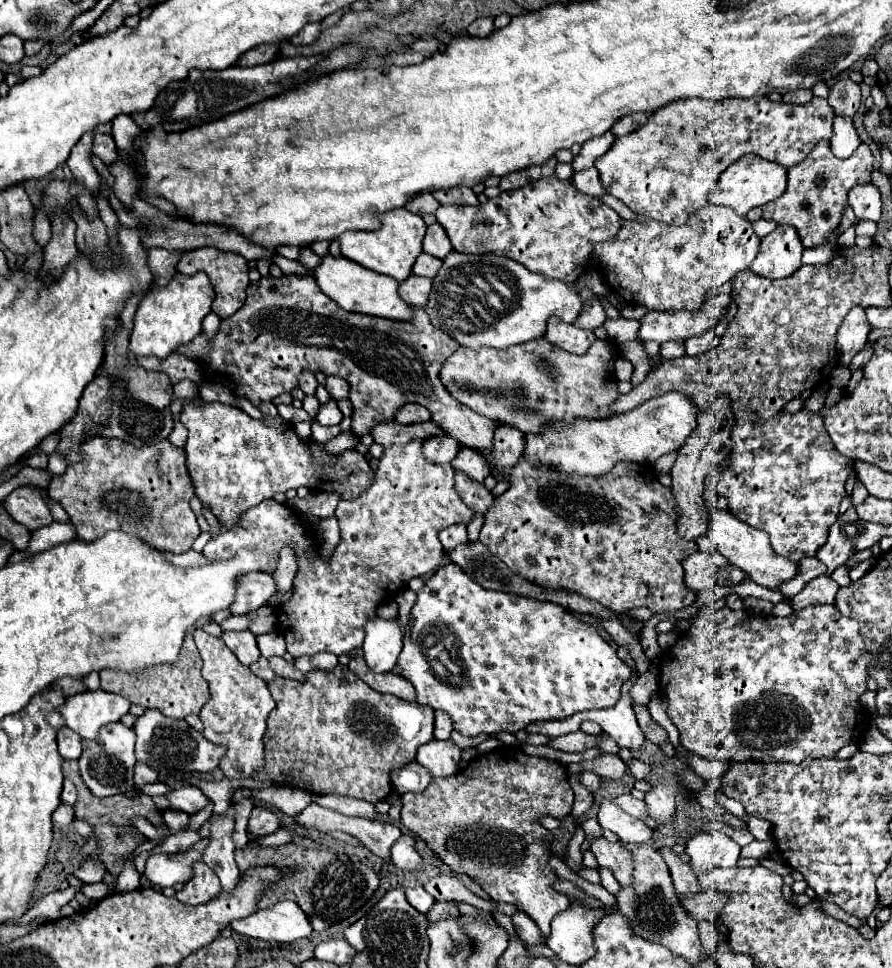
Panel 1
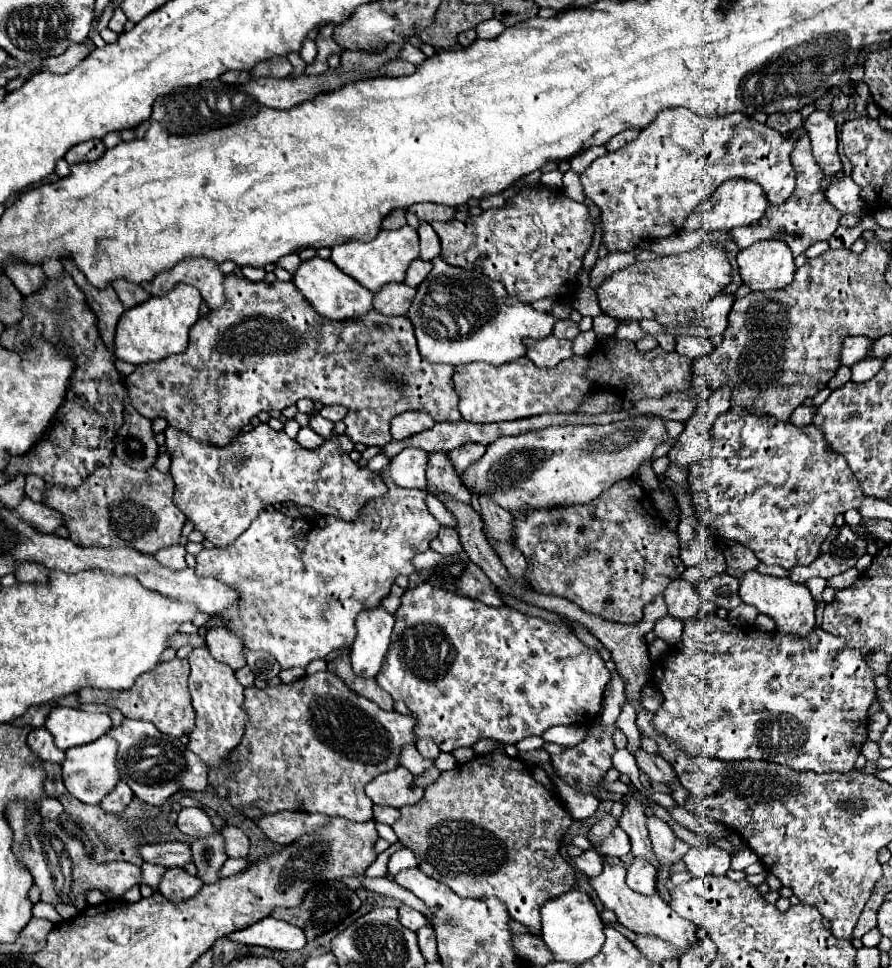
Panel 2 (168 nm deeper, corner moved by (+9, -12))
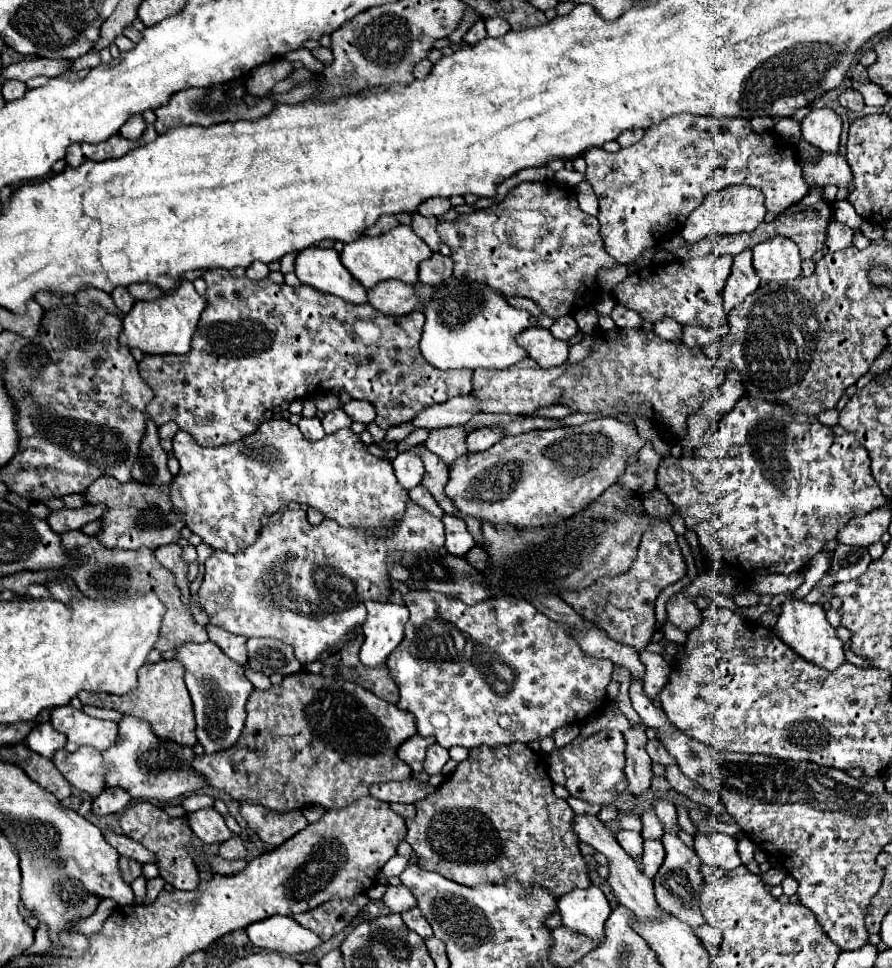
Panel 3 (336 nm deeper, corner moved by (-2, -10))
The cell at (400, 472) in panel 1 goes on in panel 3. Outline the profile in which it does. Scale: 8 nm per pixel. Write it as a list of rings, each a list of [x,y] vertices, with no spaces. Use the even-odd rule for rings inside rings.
[[[408,502],[406,514],[400,526],[388,538],[372,538],[362,530],[342,528],[334,520],[322,520],[318,526],[310,526],[302,510],[284,512],[282,520],[266,524],[260,538],[240,554],[228,554],[216,550],[206,562],[204,582],[198,590],[200,608],[208,614],[210,624],[222,626],[232,634],[244,634],[246,638],[276,638],[290,644],[296,658],[306,664],[314,662],[322,650],[340,642],[348,632],[366,620],[366,600],[388,600],[390,576],[386,556],[394,550],[438,550],[444,546],[444,524],[430,512],[422,510],[414,502]]]

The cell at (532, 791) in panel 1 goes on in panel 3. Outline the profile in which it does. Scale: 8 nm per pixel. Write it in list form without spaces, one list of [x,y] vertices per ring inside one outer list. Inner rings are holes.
[[[508,744],[508,746],[496,746],[496,748],[488,748],[488,746],[480,746],[480,748],[472,748],[468,750],[470,756],[460,762],[454,770],[454,774],[450,774],[432,794],[428,794],[428,798],[424,798],[422,802],[416,802],[416,816],[414,818],[408,818],[406,820],[406,828],[408,828],[408,834],[406,834],[406,840],[408,844],[414,848],[416,852],[416,864],[424,870],[430,870],[430,872],[438,872],[442,874],[444,878],[448,880],[454,880],[458,884],[464,884],[464,886],[476,886],[476,884],[502,884],[506,876],[514,876],[520,884],[524,886],[532,886],[532,884],[540,884],[540,886],[546,886],[550,890],[550,894],[554,898],[560,898],[560,894],[566,894],[574,888],[588,888],[590,886],[590,878],[588,878],[588,868],[586,868],[586,862],[584,862],[584,856],[580,854],[578,850],[578,836],[572,832],[572,818],[574,818],[574,812],[572,808],[568,806],[566,800],[560,800],[554,796],[552,792],[552,780],[546,772],[546,760],[542,756],[538,756],[534,750],[530,750],[526,744]]]

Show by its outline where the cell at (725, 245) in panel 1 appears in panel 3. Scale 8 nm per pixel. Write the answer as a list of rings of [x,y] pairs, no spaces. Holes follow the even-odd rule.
[[[714,254],[674,262],[656,262],[628,274],[626,280],[614,286],[612,294],[618,304],[638,312],[644,320],[650,322],[668,316],[680,324],[700,324],[720,328],[726,324],[722,292],[726,278],[730,276],[730,268],[732,268],[732,256],[714,256]]]

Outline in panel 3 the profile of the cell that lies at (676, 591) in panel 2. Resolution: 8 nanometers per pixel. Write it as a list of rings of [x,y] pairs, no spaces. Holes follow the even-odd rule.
[[[682,592],[674,594],[666,602],[666,612],[668,612],[668,622],[672,622],[682,632],[692,632],[702,622],[700,610]]]

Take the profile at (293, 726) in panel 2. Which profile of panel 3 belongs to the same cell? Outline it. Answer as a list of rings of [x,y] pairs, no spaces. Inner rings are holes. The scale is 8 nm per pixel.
[[[300,670],[284,676],[280,686],[254,690],[246,702],[246,714],[244,732],[232,750],[220,750],[220,754],[200,754],[192,760],[192,770],[196,774],[200,774],[210,786],[228,792],[234,800],[258,802],[280,814],[312,804],[320,804],[324,808],[344,808],[354,800],[368,796],[368,788],[376,782],[392,782],[412,776],[412,770],[398,760],[396,750],[404,740],[416,734],[414,716],[384,702],[358,684]]]

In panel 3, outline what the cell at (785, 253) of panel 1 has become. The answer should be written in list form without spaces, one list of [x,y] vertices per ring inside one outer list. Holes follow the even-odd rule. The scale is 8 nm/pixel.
[[[770,238],[754,246],[754,268],[766,282],[794,280],[800,276],[800,254],[788,238]]]

